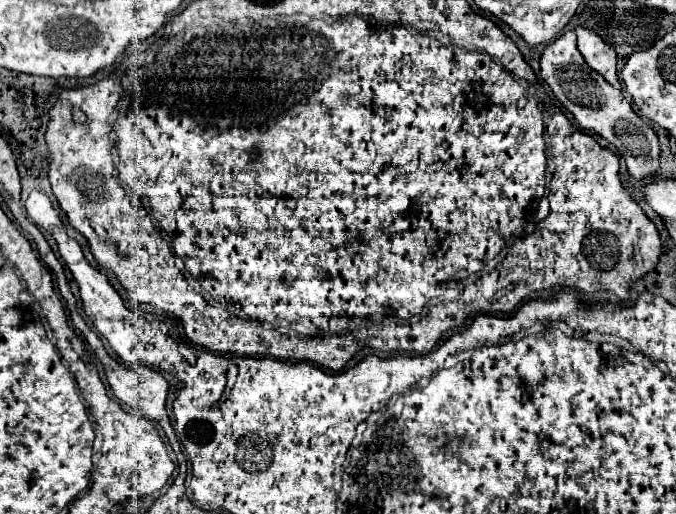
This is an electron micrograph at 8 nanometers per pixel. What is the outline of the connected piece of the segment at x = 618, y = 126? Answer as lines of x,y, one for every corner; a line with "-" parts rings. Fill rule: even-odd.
564,31
558,39
552,39
540,57
540,75
542,79
550,85
558,101
574,115
578,127
588,129
604,137
608,143
616,147
616,151
626,159
628,171
634,179
648,179
656,175
658,169
658,155
660,155
660,145
656,133
642,121
640,115
634,113
632,105
626,101
624,93
614,89
608,81
602,81
598,73
594,73
586,61
582,61
582,55
576,49
576,33
574,31
-
638,169
648,169
646,177
640,177
640,173
634,173

